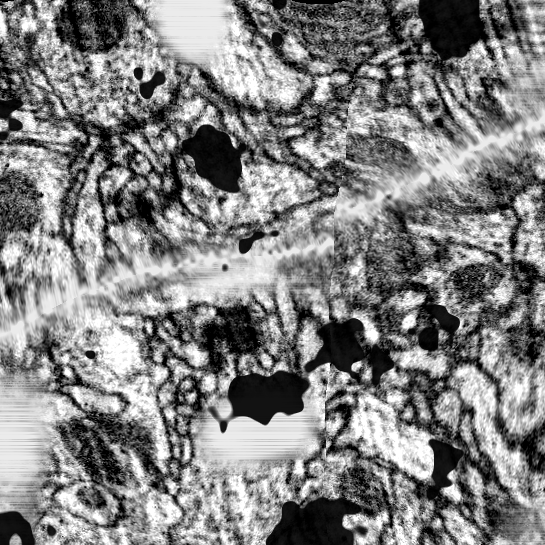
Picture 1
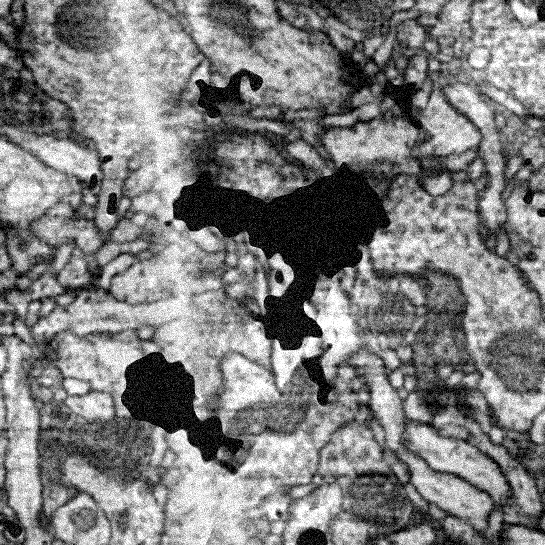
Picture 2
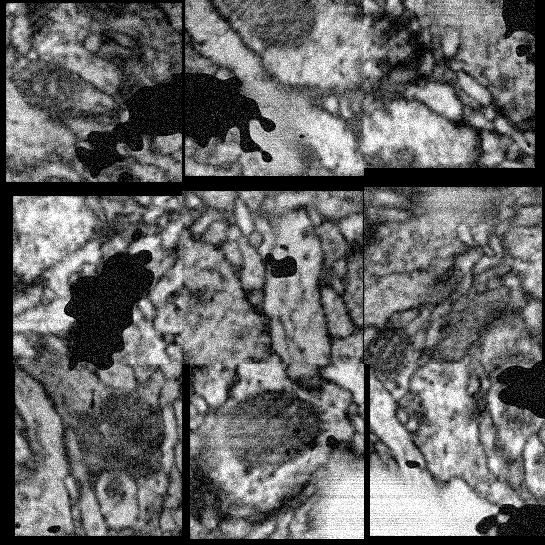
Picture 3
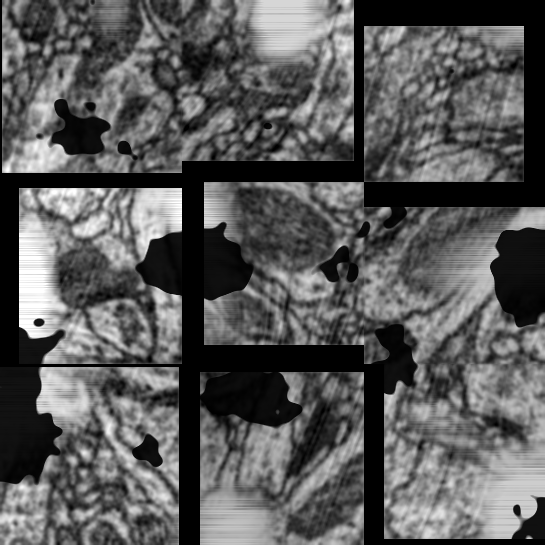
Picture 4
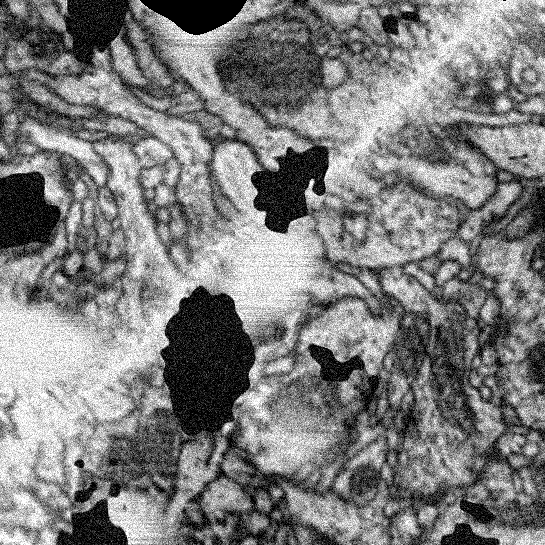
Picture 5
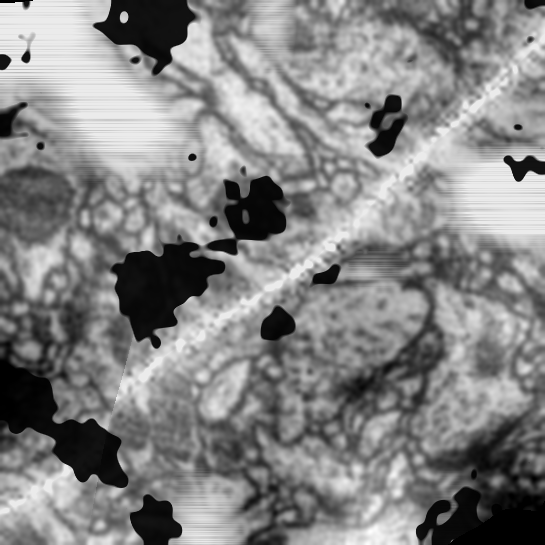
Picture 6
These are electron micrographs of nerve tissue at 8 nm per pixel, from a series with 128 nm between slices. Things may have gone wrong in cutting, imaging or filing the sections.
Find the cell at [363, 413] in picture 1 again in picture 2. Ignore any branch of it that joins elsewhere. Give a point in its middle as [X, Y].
[450, 456]

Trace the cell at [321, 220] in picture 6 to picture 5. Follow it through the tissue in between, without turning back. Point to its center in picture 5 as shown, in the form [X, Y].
[406, 225]

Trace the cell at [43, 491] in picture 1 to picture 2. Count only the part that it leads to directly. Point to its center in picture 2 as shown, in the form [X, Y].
[123, 448]

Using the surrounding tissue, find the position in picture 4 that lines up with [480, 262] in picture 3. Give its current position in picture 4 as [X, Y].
[66, 438]

